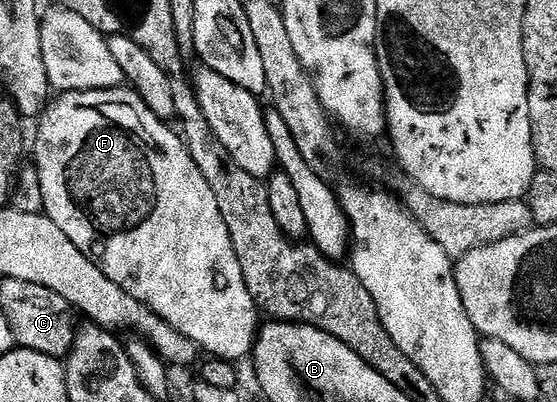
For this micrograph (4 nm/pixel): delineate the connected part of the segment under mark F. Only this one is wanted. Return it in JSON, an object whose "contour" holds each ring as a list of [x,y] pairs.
{"contour":[[[131,87],[61,92],[56,98],[58,98],[57,101],[53,100],[47,106],[38,121],[40,138],[36,141],[34,168],[40,175],[40,190],[44,200],[43,212],[62,230],[62,235],[66,235],[70,243],[74,243],[74,247],[81,249],[86,256],[99,265],[101,271],[114,284],[125,289],[130,296],[141,301],[143,305],[147,305],[178,332],[195,342],[203,352],[205,349],[206,352],[213,353],[224,361],[240,361],[243,357],[251,358],[256,347],[258,330],[262,325],[262,320],[260,321],[262,313],[248,290],[242,263],[230,239],[230,231],[218,207],[218,199],[214,199],[214,191],[210,183],[206,183],[202,171],[198,169],[196,161],[188,153],[187,144],[182,140],[181,134],[167,129],[164,126],[167,124],[148,110],[148,104]]]}

